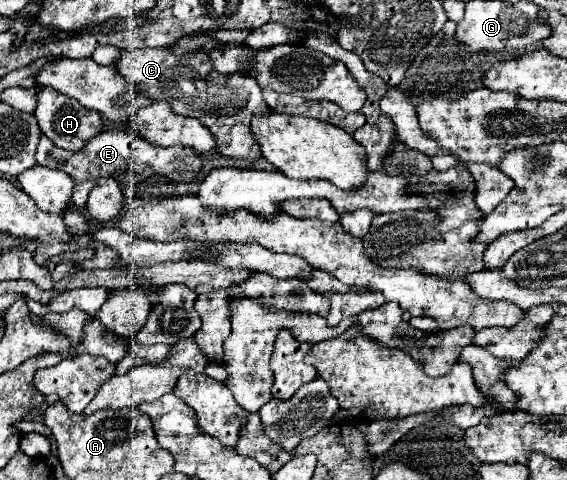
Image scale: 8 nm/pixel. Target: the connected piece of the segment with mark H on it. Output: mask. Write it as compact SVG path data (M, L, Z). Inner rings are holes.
M39 86L37 88L37 110L35 110L35 118L41 126L41 132L53 140L55 146L65 148L69 152L79 152L83 148L83 144L93 138L95 134L99 134L103 120L99 112L89 112L87 108L83 108L75 98L63 96L53 92L53 88L49 86Z

